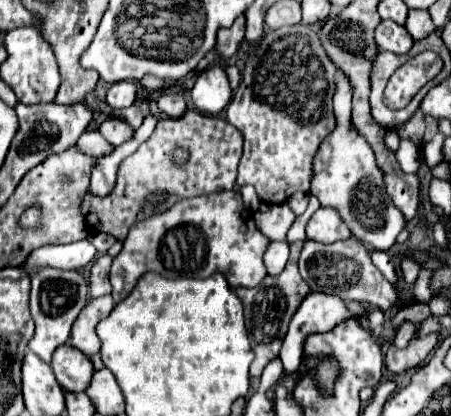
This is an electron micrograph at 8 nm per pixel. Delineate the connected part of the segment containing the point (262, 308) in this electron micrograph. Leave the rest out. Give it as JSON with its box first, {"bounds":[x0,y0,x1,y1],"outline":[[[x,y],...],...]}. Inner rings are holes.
{"bounds":[235,242,309,378],"outline":[[[303,242],[291,244],[289,262],[287,262],[285,270],[279,276],[265,276],[259,282],[259,286],[255,286],[255,288],[237,288],[235,290],[237,296],[241,298],[243,306],[245,306],[245,324],[247,324],[251,348],[255,352],[255,360],[251,364],[251,376],[253,378],[259,378],[263,368],[267,366],[267,362],[279,356],[283,338],[287,334],[289,320],[293,318],[293,314],[299,308],[301,300],[309,294],[309,286],[299,276],[299,270],[297,270],[297,258],[299,258],[299,252],[301,252],[301,244]]]}

